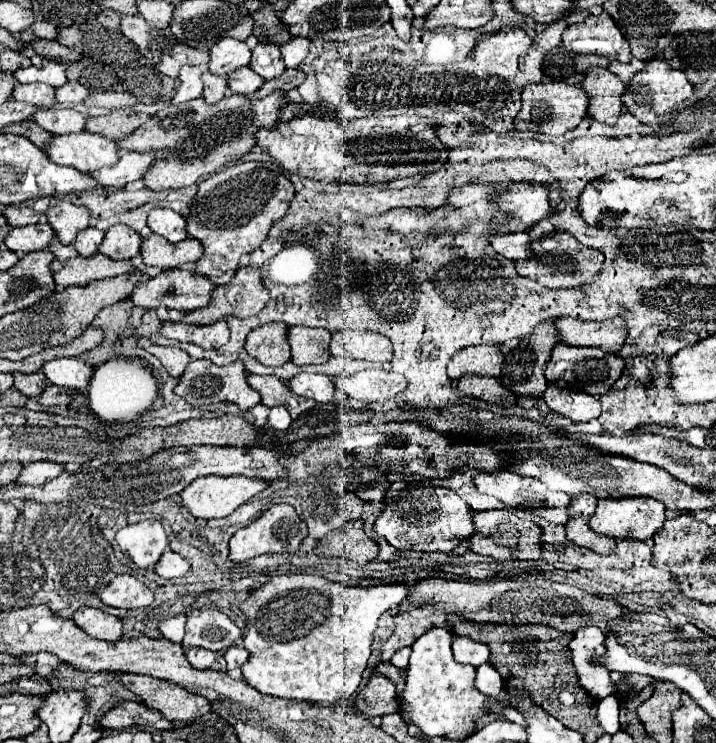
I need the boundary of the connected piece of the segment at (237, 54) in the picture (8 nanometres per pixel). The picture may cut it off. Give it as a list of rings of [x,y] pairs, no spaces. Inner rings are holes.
[[[220,39],[216,45],[210,49],[210,71],[216,75],[228,75],[244,65],[248,65],[252,59],[252,51],[244,41],[236,39]]]

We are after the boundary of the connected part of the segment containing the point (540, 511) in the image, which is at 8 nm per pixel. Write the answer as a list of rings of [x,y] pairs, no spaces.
[[[512,471],[508,473],[498,473],[498,475],[488,475],[488,473],[480,473],[476,479],[474,479],[476,487],[480,493],[484,495],[492,495],[496,499],[500,499],[504,505],[512,507],[512,509],[524,509],[532,515],[538,515],[538,517],[544,517],[546,521],[550,523],[566,523],[568,521],[568,505],[570,505],[570,497],[566,493],[560,493],[560,491],[550,491],[544,483],[540,483],[538,479],[532,479],[532,477],[522,477],[522,475],[516,475]]]

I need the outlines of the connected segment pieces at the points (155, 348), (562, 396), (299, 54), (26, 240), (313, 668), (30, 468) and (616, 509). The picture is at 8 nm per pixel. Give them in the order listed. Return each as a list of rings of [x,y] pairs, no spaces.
[[[144,337],[140,339],[140,347],[146,349],[148,353],[156,355],[156,357],[160,359],[160,363],[164,365],[164,369],[166,369],[172,377],[176,377],[176,379],[182,377],[186,365],[190,363],[190,355],[188,355],[186,351],[178,349],[178,347],[160,347],[160,345],[156,345],[156,343],[144,339]]]
[[[550,385],[542,397],[554,413],[574,423],[588,423],[600,415],[600,401],[584,391]]]
[[[292,37],[292,41],[282,45],[280,51],[286,67],[298,67],[308,57],[308,49],[310,49],[310,39],[306,37]]]
[[[36,223],[36,225],[12,229],[8,239],[4,241],[4,245],[8,249],[12,249],[14,253],[26,255],[26,253],[32,253],[32,251],[48,249],[52,237],[54,237],[54,231],[48,223]]]
[[[318,575],[272,577],[242,603],[242,611],[248,615],[244,647],[250,653],[242,645],[232,645],[224,653],[228,669],[244,663],[246,683],[264,695],[334,705],[356,693],[362,681],[378,617],[398,607],[412,589],[414,583],[360,587],[340,585]]]
[[[36,461],[24,465],[24,473],[20,473],[20,485],[44,485],[56,479],[62,473],[62,465],[50,461]]]
[[[622,497],[622,499],[600,499],[596,513],[590,517],[590,527],[608,537],[616,539],[636,539],[636,541],[648,541],[664,523],[664,505],[650,497]]]

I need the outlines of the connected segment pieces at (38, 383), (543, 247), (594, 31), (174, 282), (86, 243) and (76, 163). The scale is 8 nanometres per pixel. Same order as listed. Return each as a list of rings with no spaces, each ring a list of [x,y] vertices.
[[[42,371],[36,373],[14,373],[14,387],[24,393],[26,397],[38,397],[48,385],[48,379]]]
[[[552,233],[546,235],[540,241],[534,241],[534,249],[536,249],[536,257],[528,259],[528,261],[518,261],[516,263],[516,271],[528,279],[534,279],[536,283],[544,285],[544,287],[552,287],[552,289],[570,289],[570,287],[580,287],[586,283],[592,283],[602,269],[604,263],[604,255],[596,249],[584,247],[582,243],[578,243],[578,239],[574,239],[568,233]]]
[[[606,11],[598,17],[590,15],[578,25],[570,25],[562,41],[572,53],[596,53],[620,63],[630,63],[630,45]]]
[[[170,269],[162,271],[158,277],[140,283],[132,291],[134,305],[158,309],[160,305],[176,311],[194,311],[206,307],[212,301],[214,285],[208,277],[184,271],[184,269]]]
[[[88,227],[88,229],[78,233],[78,237],[74,241],[74,247],[82,257],[92,257],[92,255],[96,255],[102,239],[104,239],[102,231],[98,231],[94,227]]]
[[[88,131],[76,135],[58,135],[56,141],[48,145],[46,153],[52,161],[84,173],[94,173],[96,169],[110,167],[120,161],[116,141]]]

